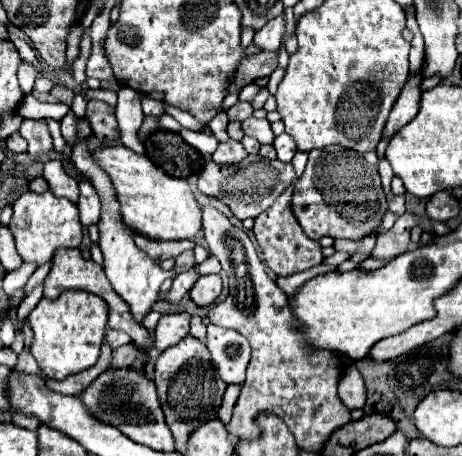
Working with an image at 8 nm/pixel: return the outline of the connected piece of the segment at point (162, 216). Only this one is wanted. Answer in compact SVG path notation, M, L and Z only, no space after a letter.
M125 146L101 148L93 154L97 164L109 174L117 198L121 200L123 222L137 234L153 240L195 240L201 230L201 208L183 178L169 176L147 156L135 154Z

